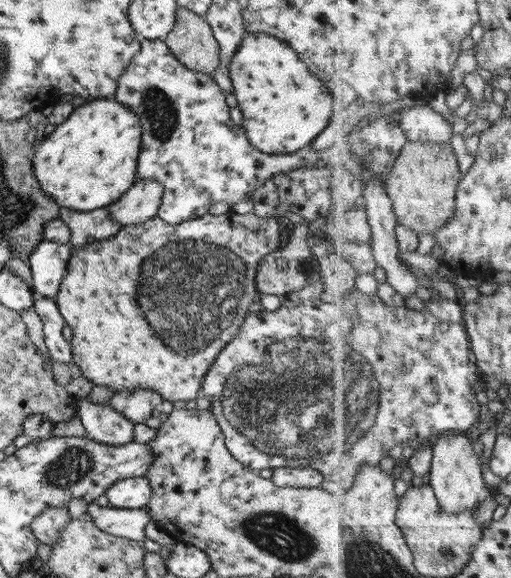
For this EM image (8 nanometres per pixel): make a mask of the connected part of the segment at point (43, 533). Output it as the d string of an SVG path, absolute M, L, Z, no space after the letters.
M49 506L44 512L32 519L30 528L32 534L44 544L52 546L60 538L59 530L68 524L67 508L63 506Z

